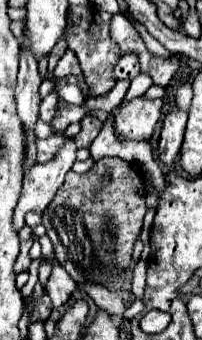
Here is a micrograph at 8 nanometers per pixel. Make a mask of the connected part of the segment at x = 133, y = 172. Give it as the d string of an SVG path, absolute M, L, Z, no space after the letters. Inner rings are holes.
M104 157L104 159L96 161L94 167L90 171L82 173L82 175L78 175L74 171L68 171L68 175L64 179L64 185L60 187L60 191L56 193L52 203L42 213L42 225L46 227L46 235L50 237L50 241L54 245L54 253L56 253L58 263L70 273L70 277L76 283L100 283L100 285L106 285L110 279L124 277L124 271L132 261L132 247L134 247L136 237L140 235L144 215L146 215L144 177L138 171L138 167L124 161L124 159L118 159L118 157ZM106 171L110 173L110 183L106 187L102 187L100 177ZM108 217L110 217L110 223L114 227L112 231L116 231L116 239L114 239L116 251L114 253L106 253L104 247L102 247L102 231L100 229L104 227L104 221Z

